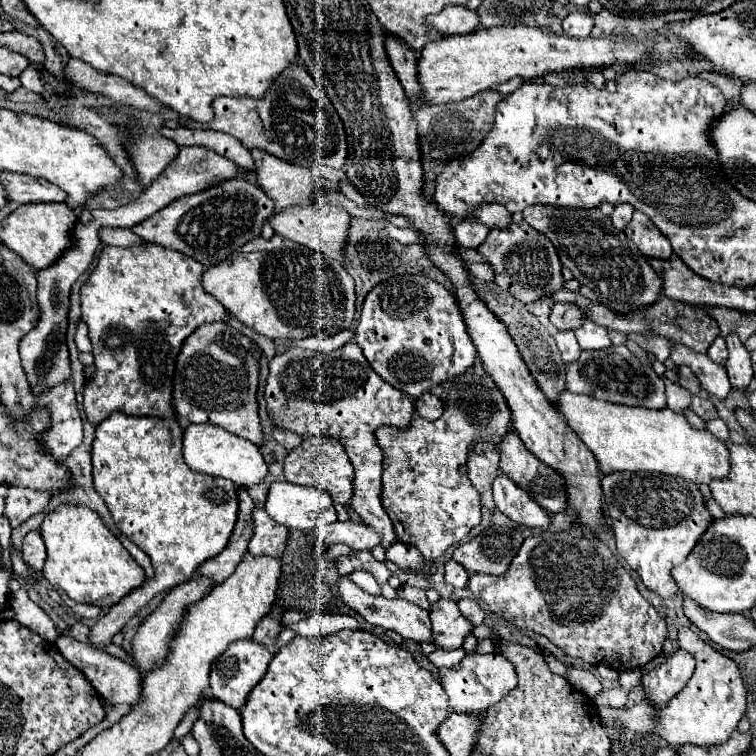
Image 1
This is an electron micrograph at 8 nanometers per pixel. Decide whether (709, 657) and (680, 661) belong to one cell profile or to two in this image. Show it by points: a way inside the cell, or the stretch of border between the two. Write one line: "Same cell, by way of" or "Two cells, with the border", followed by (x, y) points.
Two cells, with the border (671, 700), (687, 685), (696, 666), (694, 655), (690, 655), (686, 650), (678, 649)

